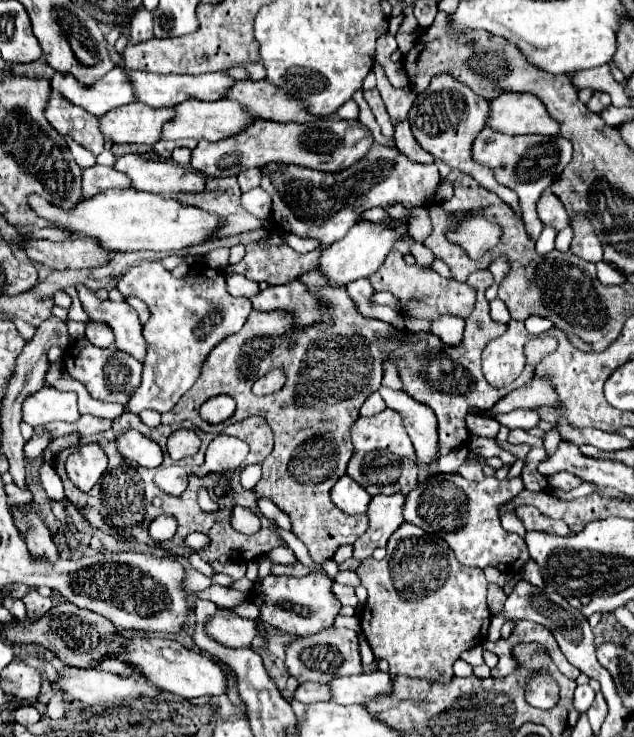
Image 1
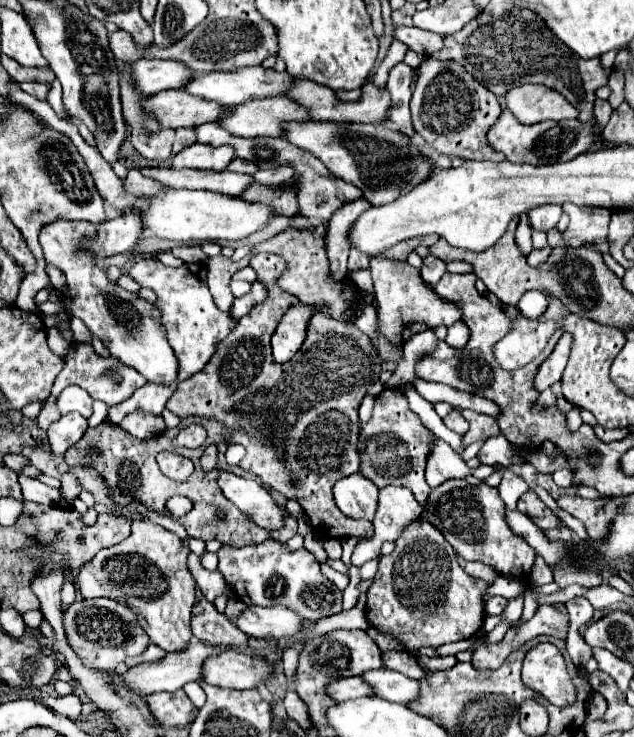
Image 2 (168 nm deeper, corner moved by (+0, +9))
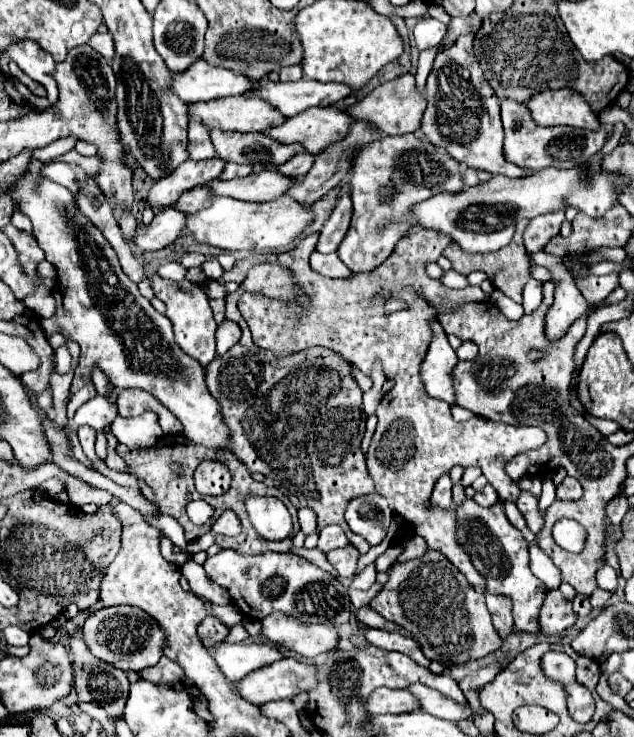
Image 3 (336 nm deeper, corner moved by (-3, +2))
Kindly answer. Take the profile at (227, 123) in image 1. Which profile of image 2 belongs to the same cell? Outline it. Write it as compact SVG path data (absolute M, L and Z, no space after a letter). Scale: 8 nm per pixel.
M280 96L272 100L252 100L234 108L232 116L218 120L222 128L234 132L236 136L254 138L254 136L282 136L282 126L286 122L308 122L312 120L306 106L298 104L292 98Z

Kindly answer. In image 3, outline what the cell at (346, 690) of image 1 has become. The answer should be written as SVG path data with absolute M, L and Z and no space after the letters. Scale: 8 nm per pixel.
M413 683L413 687L407 687L407 691L413 691L415 699L419 699L419 709L429 715L435 715L435 717L447 719L447 721L473 719L471 707L461 707L455 701L451 701L449 697L445 697L443 693L425 687L423 683Z

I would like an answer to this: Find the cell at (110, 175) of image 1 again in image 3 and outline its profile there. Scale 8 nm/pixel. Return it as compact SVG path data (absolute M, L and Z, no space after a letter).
M195 187L195 191L187 191L187 193L181 193L177 203L169 205L181 213L191 213L191 211L197 211L203 207L203 201L207 201L211 195L207 193L207 189L203 187Z

